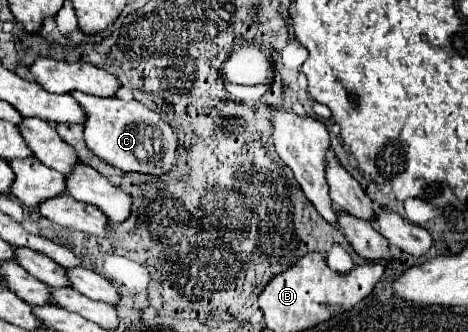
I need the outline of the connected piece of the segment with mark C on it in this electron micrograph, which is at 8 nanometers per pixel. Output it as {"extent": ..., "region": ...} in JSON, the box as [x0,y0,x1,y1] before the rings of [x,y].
{"extent":[70,91,178,175],"region":[[[70,91],[70,95],[80,103],[86,113],[84,121],[84,139],[94,155],[104,159],[106,163],[128,171],[164,175],[176,161],[176,145],[178,137],[172,127],[160,119],[158,113],[144,107],[140,101],[124,101],[118,97],[98,97],[86,95],[82,91]]]}

